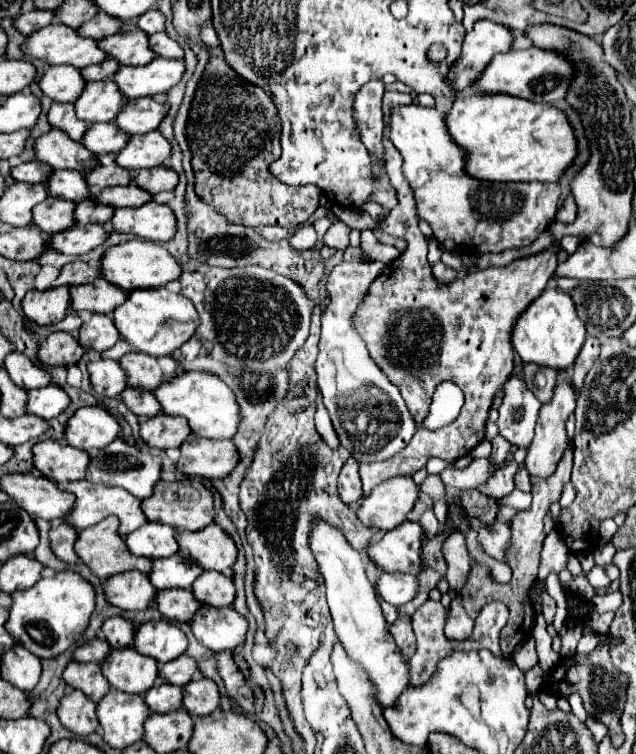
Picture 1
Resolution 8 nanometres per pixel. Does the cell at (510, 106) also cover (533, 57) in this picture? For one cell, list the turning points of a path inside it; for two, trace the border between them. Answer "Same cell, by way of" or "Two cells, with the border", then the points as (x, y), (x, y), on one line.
Two cells, with the border (481, 92), (485, 93), (485, 95), (508, 93), (508, 96), (517, 96), (522, 97), (524, 100), (551, 104)

